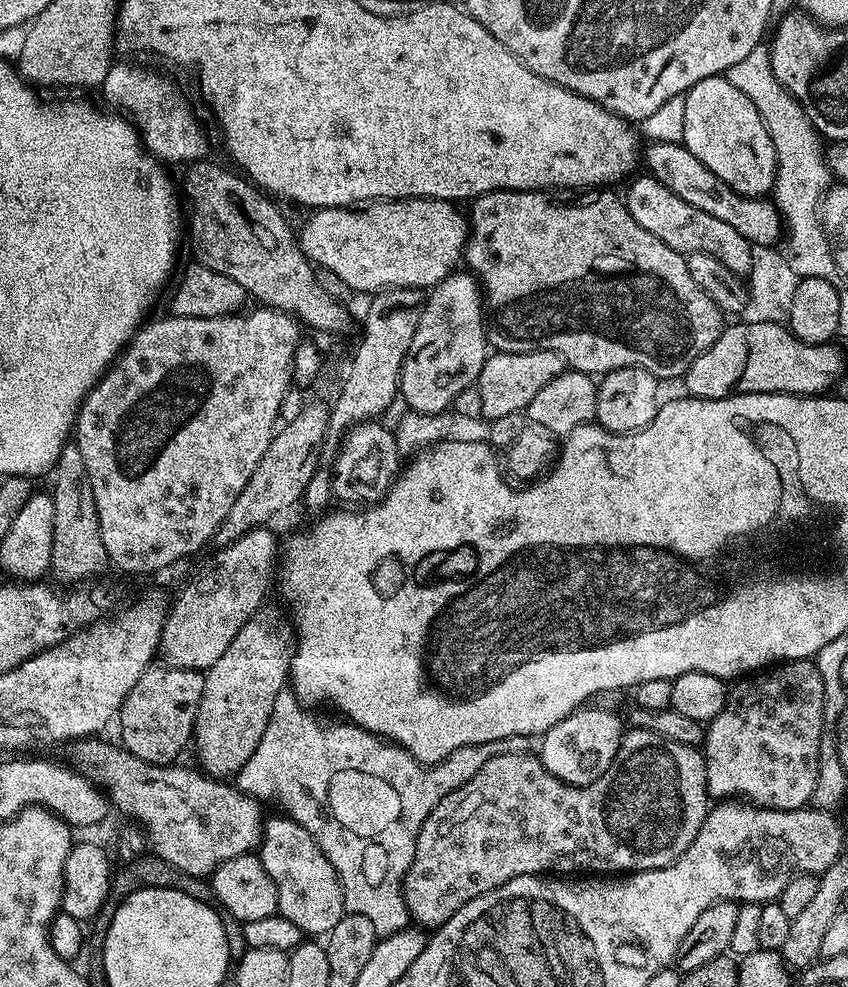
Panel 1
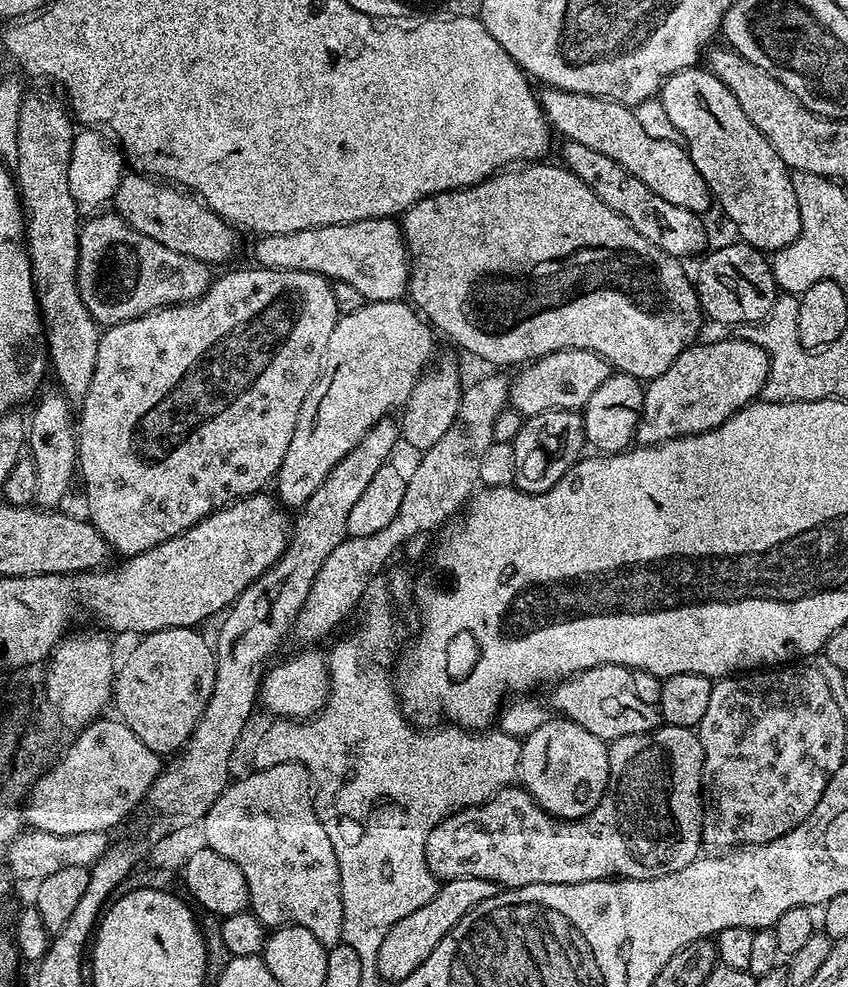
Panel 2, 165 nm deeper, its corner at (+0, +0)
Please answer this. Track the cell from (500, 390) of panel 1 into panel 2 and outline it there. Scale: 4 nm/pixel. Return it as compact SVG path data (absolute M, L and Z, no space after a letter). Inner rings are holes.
M567 348L539 356L517 372L520 373L516 377L513 375L508 385L508 404L527 418L555 408L583 409L584 404L590 402L590 394L606 382L610 365L597 352Z

